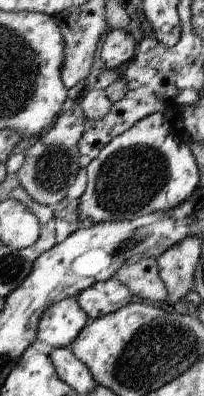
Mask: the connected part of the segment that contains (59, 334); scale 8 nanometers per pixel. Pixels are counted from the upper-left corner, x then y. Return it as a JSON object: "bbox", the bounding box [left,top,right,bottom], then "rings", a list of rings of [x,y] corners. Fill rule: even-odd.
{"bbox":[36,298,89,348],"rings":[[[64,298],[42,312],[36,342],[46,342],[52,348],[70,347],[89,323],[89,316],[78,300]]]}

